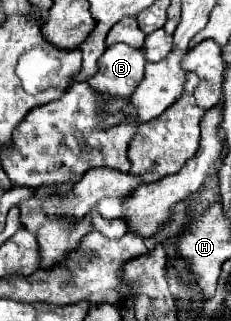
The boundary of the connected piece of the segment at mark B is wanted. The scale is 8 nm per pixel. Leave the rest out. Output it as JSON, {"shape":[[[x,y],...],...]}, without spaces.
{"shape":[[[126,44],[110,46],[102,58],[98,74],[88,80],[92,90],[98,90],[102,98],[130,96],[144,76],[144,52]]]}

